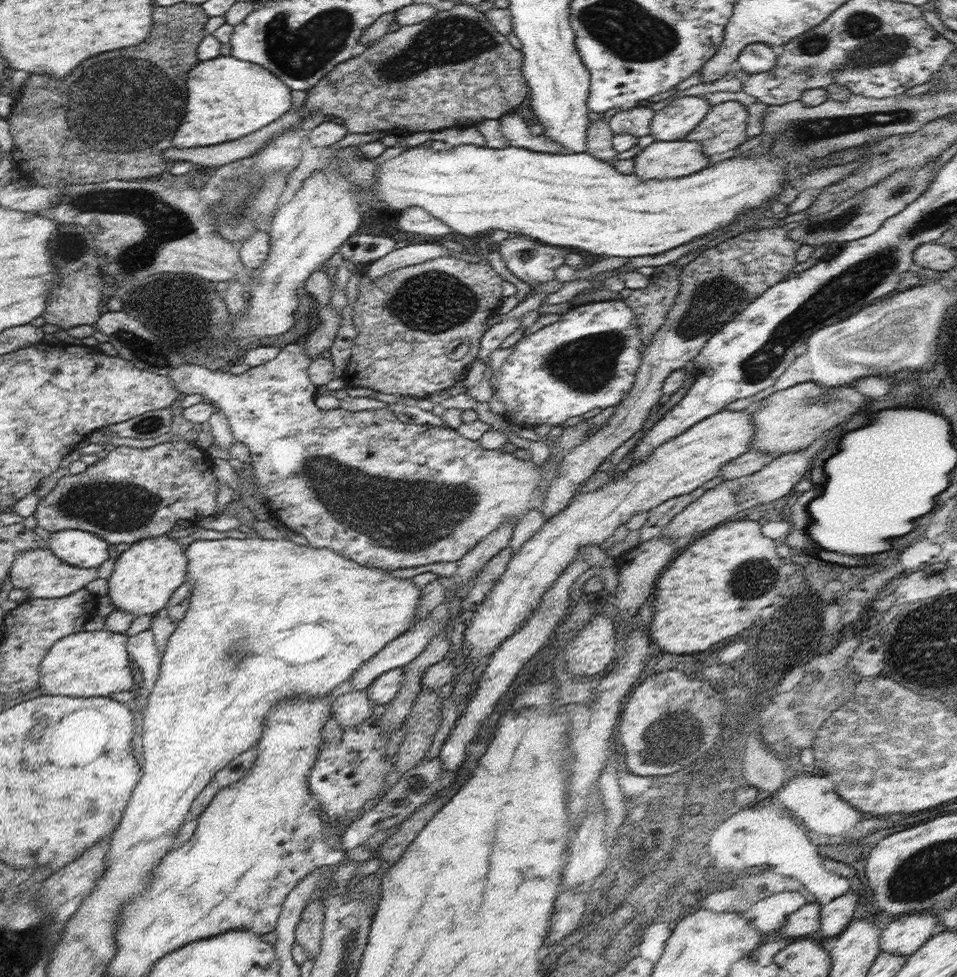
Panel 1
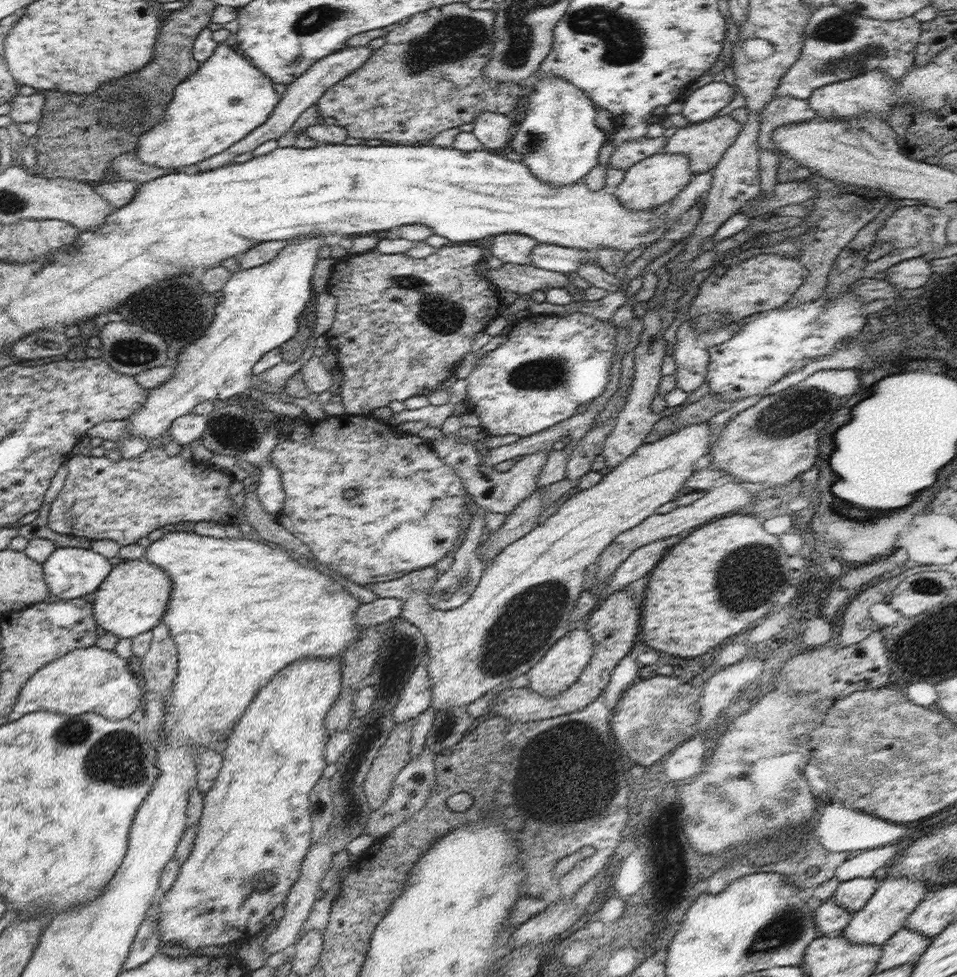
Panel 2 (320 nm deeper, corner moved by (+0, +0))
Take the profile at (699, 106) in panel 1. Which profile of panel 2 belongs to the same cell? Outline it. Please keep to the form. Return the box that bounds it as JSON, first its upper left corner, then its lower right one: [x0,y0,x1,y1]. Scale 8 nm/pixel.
[682,81,735,123]

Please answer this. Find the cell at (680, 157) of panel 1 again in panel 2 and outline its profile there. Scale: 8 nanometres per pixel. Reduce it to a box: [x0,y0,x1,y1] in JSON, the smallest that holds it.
[615,150,694,212]

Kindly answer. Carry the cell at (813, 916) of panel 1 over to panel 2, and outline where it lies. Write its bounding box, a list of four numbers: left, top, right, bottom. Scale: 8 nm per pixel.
[815,900,853,938]

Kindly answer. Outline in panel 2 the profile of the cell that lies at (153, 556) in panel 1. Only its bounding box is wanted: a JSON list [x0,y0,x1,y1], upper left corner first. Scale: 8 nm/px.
[93,556,171,638]

